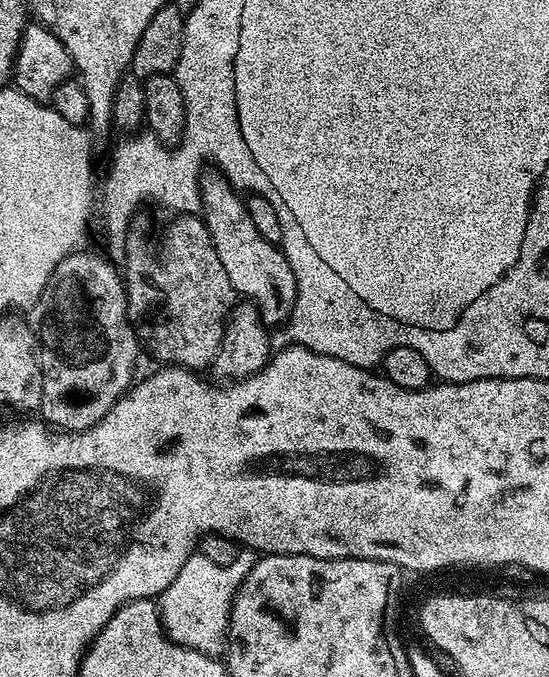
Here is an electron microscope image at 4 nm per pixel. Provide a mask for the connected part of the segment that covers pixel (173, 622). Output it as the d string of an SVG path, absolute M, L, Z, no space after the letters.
M242 550L230 566L218 566L218 562L210 562L210 558L193 554L182 570L178 570L178 578L174 578L158 598L160 621L172 641L207 656L223 657L228 643L232 600L257 559L257 553Z

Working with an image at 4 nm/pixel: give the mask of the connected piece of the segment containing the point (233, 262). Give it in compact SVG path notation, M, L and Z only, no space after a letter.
M219 170L208 171L201 171L198 176L198 204L202 209L204 225L208 227L214 242L214 250L218 250L218 259L230 277L230 286L234 286L237 297L253 304L260 311L265 324L283 325L291 316L296 301L294 270L283 251L258 234L241 193L232 187L232 183Z

